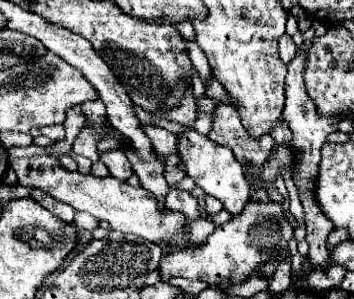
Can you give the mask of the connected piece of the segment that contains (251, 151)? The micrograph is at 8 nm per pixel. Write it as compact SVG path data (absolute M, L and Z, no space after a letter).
M221 103L217 105L215 113L217 117L213 121L213 131L207 137L217 145L229 147L241 165L261 167L271 155L273 145L275 145L271 135L263 135L263 139L259 141L251 139L247 131L243 131L241 117L231 105Z

